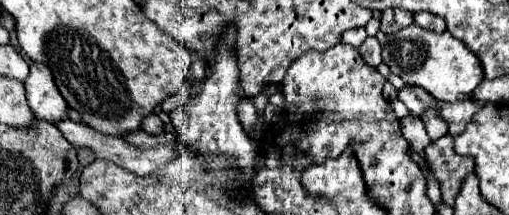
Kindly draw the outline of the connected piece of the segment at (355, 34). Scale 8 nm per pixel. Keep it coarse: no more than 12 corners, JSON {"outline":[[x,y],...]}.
{"outline":[[361,27],[359,31],[347,31],[343,43],[359,47],[367,33]]}

